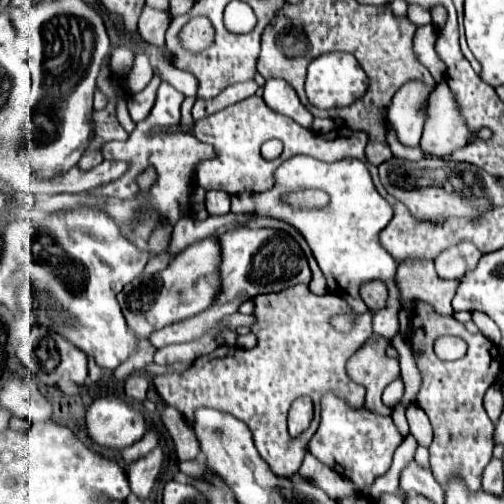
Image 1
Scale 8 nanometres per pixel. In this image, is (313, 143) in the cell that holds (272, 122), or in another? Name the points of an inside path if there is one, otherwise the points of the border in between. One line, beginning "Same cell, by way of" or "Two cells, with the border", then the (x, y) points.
Same cell, by way of (293, 142)

